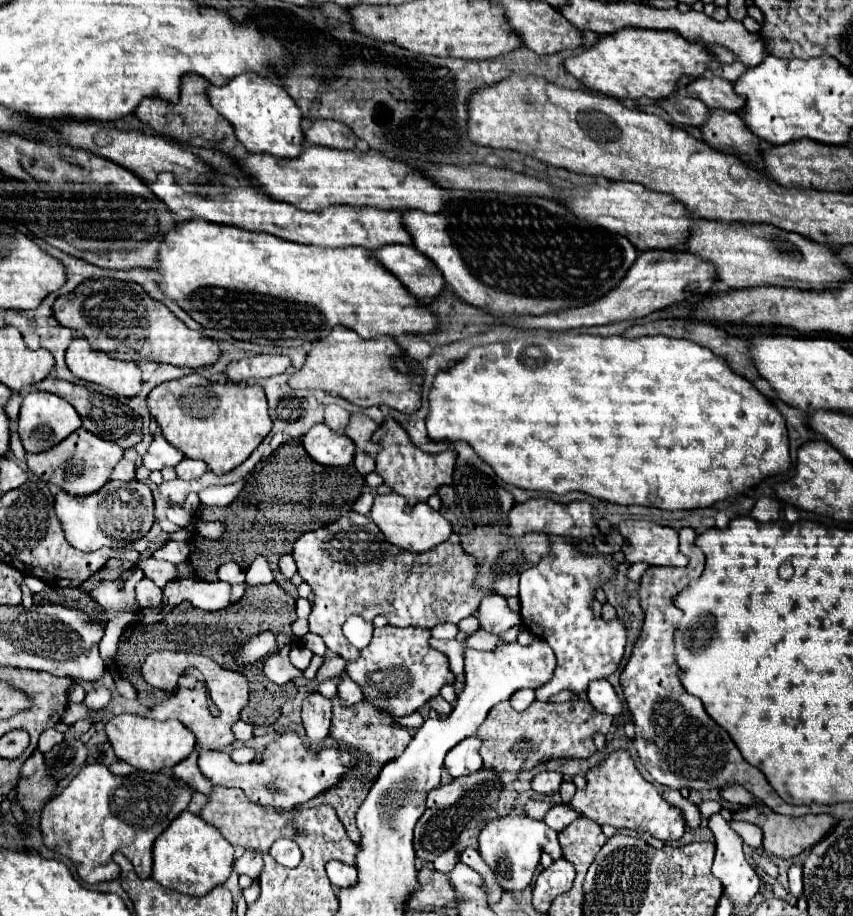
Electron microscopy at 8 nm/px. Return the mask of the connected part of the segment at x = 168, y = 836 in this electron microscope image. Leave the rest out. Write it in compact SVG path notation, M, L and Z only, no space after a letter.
M186 810L170 824L170 828L166 828L156 838L152 856L152 878L156 882L160 882L168 890L178 890L190 896L204 896L214 886L224 884L228 880L232 872L234 848L224 836L220 836L220 832L216 832L216 828Z

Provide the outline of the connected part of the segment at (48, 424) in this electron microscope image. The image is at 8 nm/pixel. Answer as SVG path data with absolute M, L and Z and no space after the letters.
M32 390L24 396L24 402L20 408L20 418L18 418L18 434L20 434L20 440L26 448L26 452L50 450L52 446L60 444L66 436L70 436L80 426L82 426L82 420L78 416L78 412L74 410L72 404L68 404L60 396L50 394L50 392L36 392L36 390Z

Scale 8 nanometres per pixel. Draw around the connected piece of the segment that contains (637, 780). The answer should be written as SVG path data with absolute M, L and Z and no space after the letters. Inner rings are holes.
M616 750L612 754L608 754L598 766L590 768L586 774L586 788L584 790L576 790L574 798L572 798L572 808L594 820L596 824L604 826L610 824L614 828L644 828L646 832L650 832L654 838L658 840L678 840L684 834L684 816L682 812L668 804L658 792L656 788L646 782L642 778L642 774L636 770L630 754L626 750Z

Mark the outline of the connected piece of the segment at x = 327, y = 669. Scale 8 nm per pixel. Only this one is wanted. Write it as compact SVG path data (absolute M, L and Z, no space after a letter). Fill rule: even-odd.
M334 656L334 658L326 660L326 662L324 662L324 666L322 666L322 670L318 670L318 674L316 674L316 680L314 680L314 682L322 682L322 680L324 680L324 678L328 678L328 676L340 674L340 672L344 670L344 666L346 666L346 662L344 662L340 656Z

